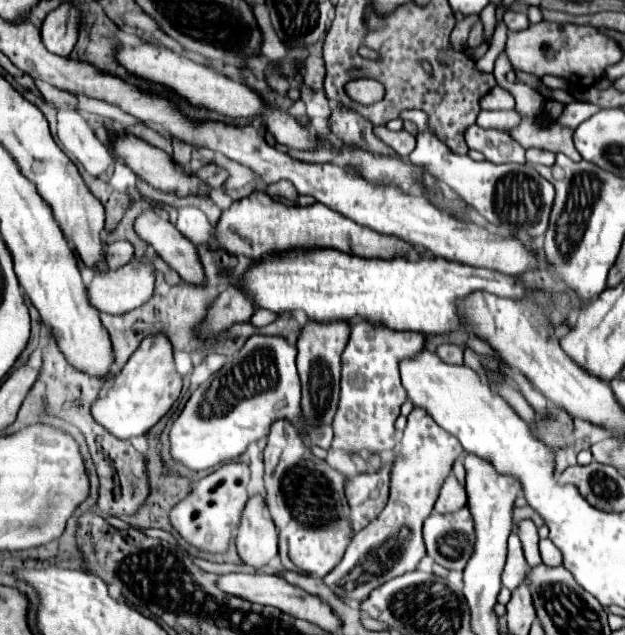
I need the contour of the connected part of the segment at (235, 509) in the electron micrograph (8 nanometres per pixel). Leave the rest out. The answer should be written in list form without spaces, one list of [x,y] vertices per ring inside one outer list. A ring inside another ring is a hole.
[[[240,462],[222,464],[218,470],[198,480],[192,486],[190,494],[170,510],[170,524],[174,532],[178,532],[190,546],[194,546],[200,552],[224,554],[230,546],[230,540],[236,536],[242,518],[242,508],[248,500],[248,480],[250,470],[246,464]]]

